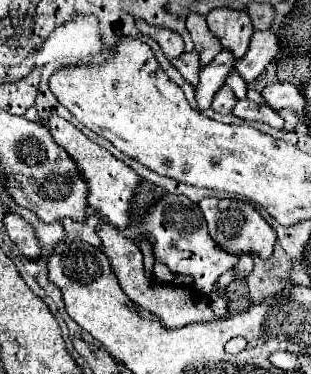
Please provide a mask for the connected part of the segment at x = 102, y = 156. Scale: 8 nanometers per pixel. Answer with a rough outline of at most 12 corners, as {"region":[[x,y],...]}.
{"region":[[50,116],[54,142],[74,158],[88,204],[128,226],[140,176],[74,124]]}

